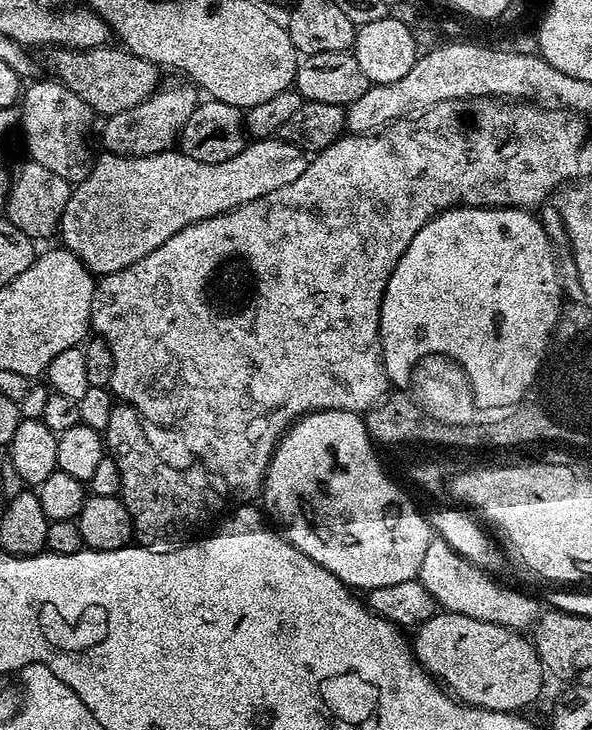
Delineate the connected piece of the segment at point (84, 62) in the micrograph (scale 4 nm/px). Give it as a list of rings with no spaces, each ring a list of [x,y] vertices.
[[[123,46],[102,48],[58,48],[47,53],[48,68],[53,77],[65,84],[86,106],[90,106],[97,116],[110,117],[122,114],[122,110],[134,110],[161,87],[161,69],[146,58],[138,58]]]

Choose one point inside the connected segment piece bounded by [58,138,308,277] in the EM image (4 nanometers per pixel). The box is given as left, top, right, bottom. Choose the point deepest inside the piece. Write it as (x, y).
(128, 205)

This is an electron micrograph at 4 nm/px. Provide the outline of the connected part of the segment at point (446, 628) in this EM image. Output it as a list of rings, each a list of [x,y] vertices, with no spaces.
[[[437,611],[425,624],[415,629],[411,641],[414,659],[422,664],[428,675],[435,678],[461,704],[470,704],[474,708],[485,708],[491,712],[510,712],[513,714],[524,710],[540,696],[544,688],[546,669],[540,662],[533,641],[517,629],[507,628],[494,622],[482,622],[478,618],[466,618],[466,614]]]

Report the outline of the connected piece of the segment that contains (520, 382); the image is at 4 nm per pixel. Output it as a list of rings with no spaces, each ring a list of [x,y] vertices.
[[[448,208],[440,212],[418,234],[414,234],[414,242],[406,246],[406,254],[394,266],[394,270],[388,279],[388,285],[382,298],[380,307],[380,345],[384,355],[384,369],[388,375],[389,385],[396,390],[404,390],[409,387],[412,371],[420,360],[428,356],[444,356],[455,360],[469,379],[472,387],[475,407],[511,409],[519,405],[527,394],[528,387],[536,380],[540,372],[540,363],[544,360],[544,351],[548,348],[548,340],[553,339],[557,324],[562,315],[562,285],[560,282],[560,270],[554,255],[552,240],[546,234],[544,225],[531,211],[523,208]]]

